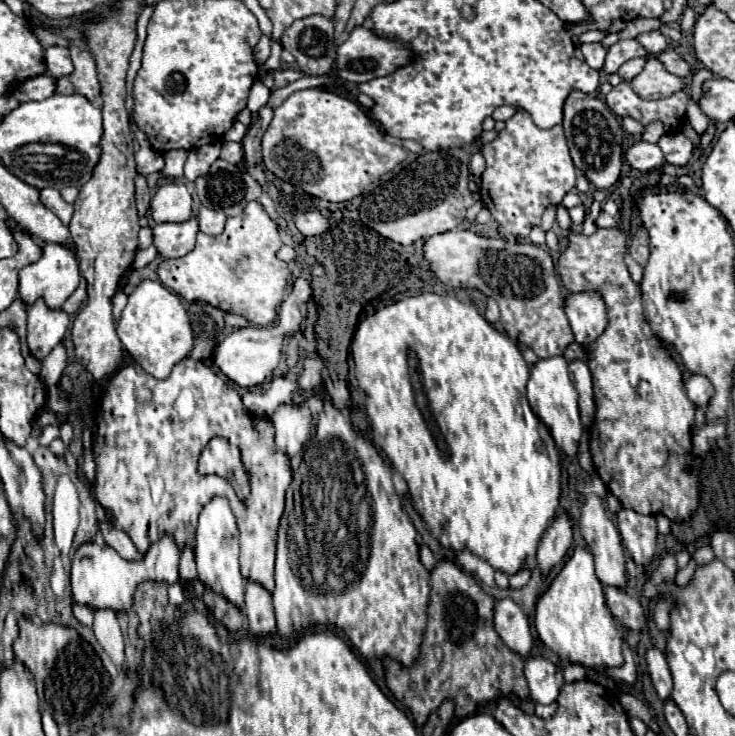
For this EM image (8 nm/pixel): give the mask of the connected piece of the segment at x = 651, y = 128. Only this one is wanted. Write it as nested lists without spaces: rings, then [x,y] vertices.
[[[650,123],[650,125],[644,129],[640,141],[646,141],[646,143],[658,143],[658,139],[660,139],[662,135],[664,135],[664,127],[662,127],[660,123]]]

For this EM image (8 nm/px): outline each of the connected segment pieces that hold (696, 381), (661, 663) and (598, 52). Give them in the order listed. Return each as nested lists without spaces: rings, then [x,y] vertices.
[[[692,375],[686,381],[686,391],[688,391],[688,397],[694,401],[694,405],[698,407],[706,405],[706,399],[712,399],[714,395],[714,387],[704,375]]]
[[[650,647],[646,653],[646,661],[648,661],[648,671],[650,671],[658,697],[662,701],[668,701],[670,693],[672,693],[672,675],[670,675],[670,669],[666,663],[666,655],[660,653],[656,647]]]
[[[588,43],[588,45],[580,45],[582,53],[584,53],[584,61],[592,67],[592,69],[602,69],[604,65],[604,55],[606,55],[606,49],[600,45],[600,43]]]

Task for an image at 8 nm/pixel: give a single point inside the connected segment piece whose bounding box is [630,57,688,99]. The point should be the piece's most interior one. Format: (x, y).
(655, 82)

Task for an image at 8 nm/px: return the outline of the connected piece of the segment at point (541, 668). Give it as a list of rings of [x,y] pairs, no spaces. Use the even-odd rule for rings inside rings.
[[[530,657],[524,663],[524,677],[530,687],[530,697],[536,703],[550,705],[556,701],[564,683],[562,671],[544,657]]]

